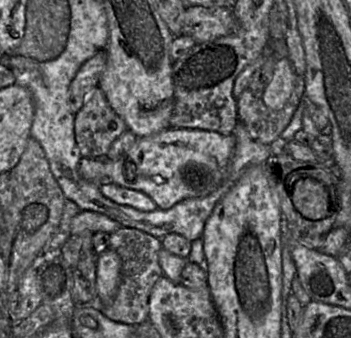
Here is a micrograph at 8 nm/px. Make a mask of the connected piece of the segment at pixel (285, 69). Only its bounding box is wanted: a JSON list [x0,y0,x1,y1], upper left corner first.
[263,58,296,111]

